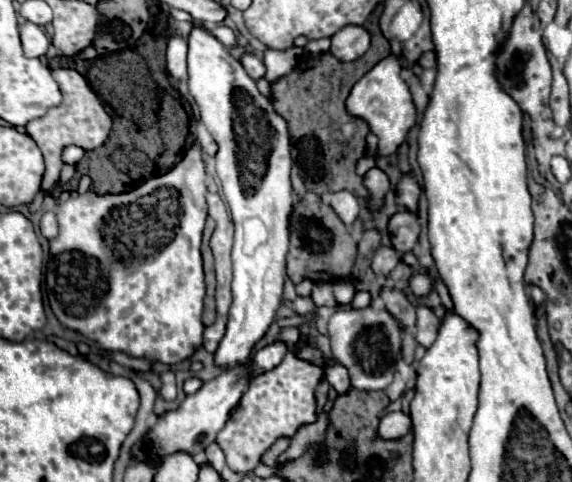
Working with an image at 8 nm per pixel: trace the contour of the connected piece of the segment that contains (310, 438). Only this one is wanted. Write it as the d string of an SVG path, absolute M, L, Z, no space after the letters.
M325 415L325 419L313 421L313 425L301 425L301 429L297 429L289 449L279 457L279 463L299 459L305 453L307 447L319 445L325 437L325 429L327 429L327 415Z

